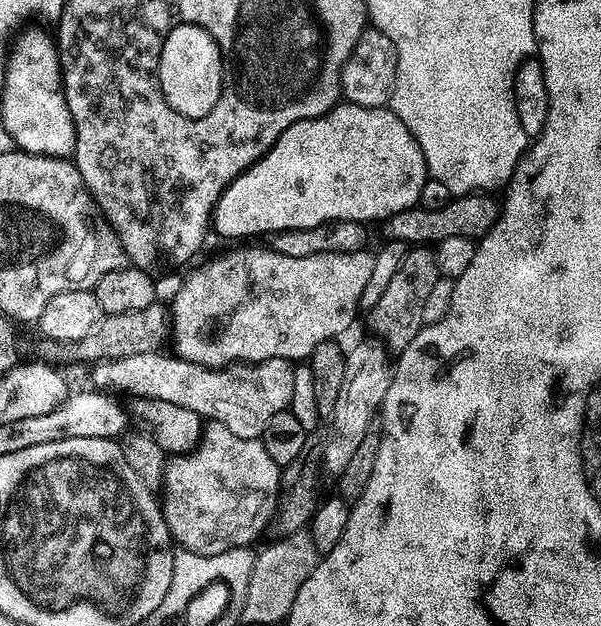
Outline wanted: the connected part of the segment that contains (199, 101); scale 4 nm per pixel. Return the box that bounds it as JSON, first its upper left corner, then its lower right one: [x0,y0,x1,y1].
[162,27,218,115]

